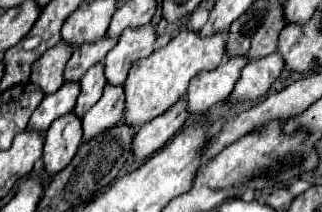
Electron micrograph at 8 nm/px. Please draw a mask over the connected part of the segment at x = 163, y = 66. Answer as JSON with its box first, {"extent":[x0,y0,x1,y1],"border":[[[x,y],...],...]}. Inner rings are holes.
{"extent":[123,30,225,128],"border":[[[183,30],[175,38],[169,40],[167,46],[151,52],[147,58],[141,58],[131,66],[129,76],[125,80],[127,90],[127,108],[123,114],[123,122],[133,128],[141,128],[145,122],[157,118],[165,110],[169,110],[181,96],[187,94],[187,86],[191,78],[201,70],[213,70],[221,64],[225,56],[225,32],[217,32],[211,36],[201,36],[193,30]]]}

